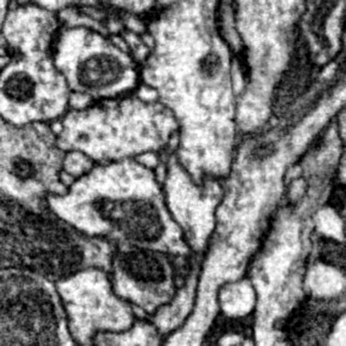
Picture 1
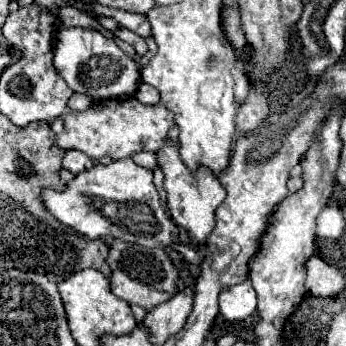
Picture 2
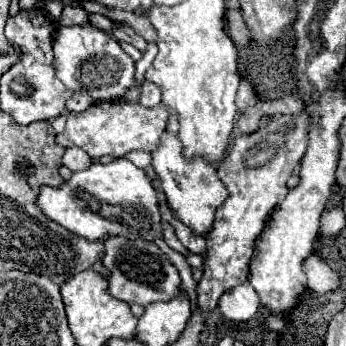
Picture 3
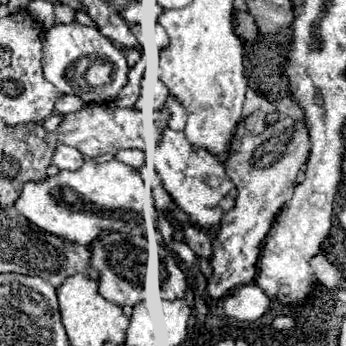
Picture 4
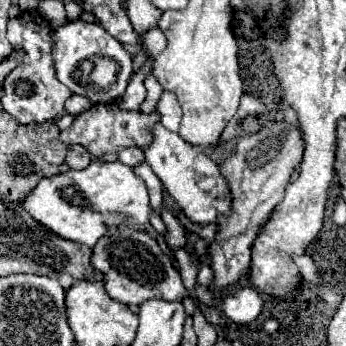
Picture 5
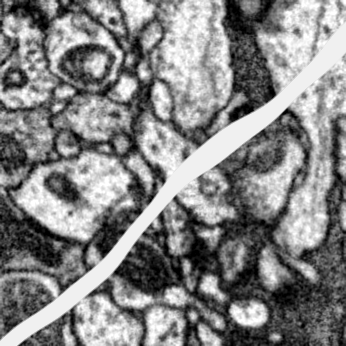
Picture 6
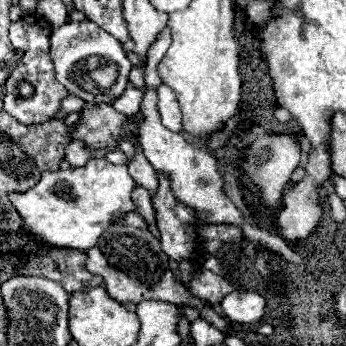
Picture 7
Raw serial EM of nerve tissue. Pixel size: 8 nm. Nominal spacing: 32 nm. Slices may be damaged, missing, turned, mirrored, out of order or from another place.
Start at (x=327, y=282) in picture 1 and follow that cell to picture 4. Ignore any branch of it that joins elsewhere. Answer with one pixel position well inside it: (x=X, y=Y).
(x=327, y=274)

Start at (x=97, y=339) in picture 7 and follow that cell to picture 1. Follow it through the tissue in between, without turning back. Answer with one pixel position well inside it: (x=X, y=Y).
(x=92, y=306)

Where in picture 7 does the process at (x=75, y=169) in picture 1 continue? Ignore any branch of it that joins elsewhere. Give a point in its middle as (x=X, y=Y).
(x=78, y=154)

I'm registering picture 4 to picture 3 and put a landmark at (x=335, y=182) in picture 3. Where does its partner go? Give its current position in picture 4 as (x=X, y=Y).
(x=342, y=181)

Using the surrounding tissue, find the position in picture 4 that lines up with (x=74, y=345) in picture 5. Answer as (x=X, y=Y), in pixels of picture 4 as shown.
(x=68, y=345)

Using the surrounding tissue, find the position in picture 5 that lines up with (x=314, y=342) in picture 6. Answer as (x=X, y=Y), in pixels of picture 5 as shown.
(x=305, y=331)

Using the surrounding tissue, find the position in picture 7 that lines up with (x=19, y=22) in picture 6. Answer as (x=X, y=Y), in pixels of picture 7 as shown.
(x=26, y=30)

